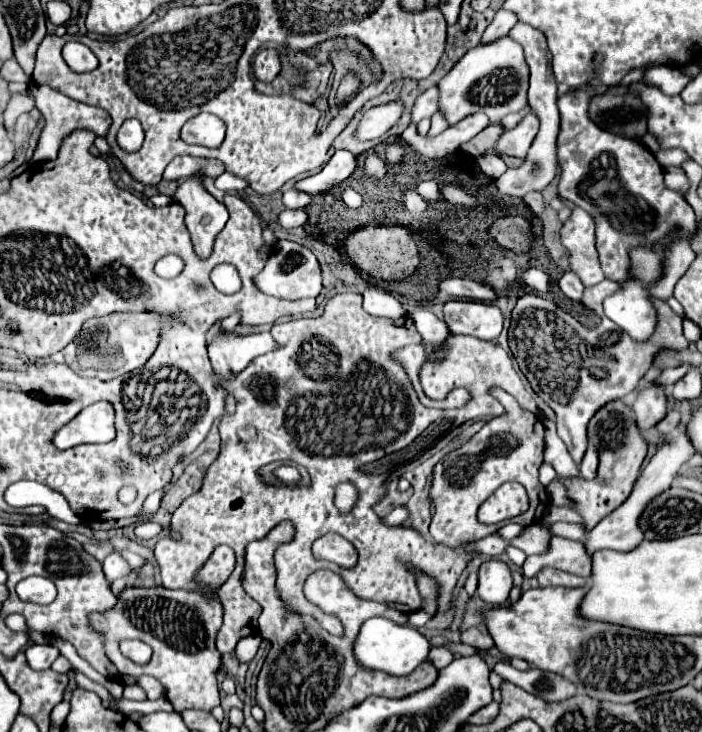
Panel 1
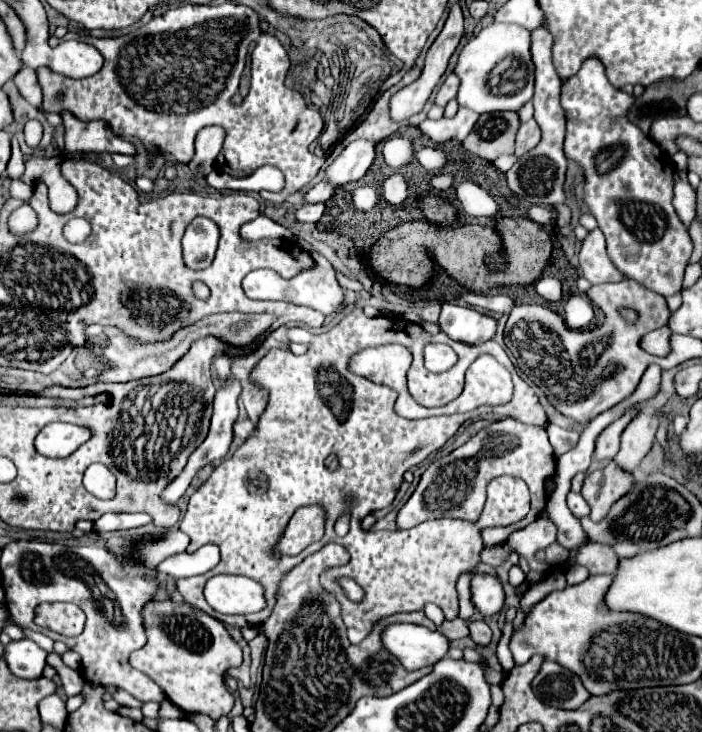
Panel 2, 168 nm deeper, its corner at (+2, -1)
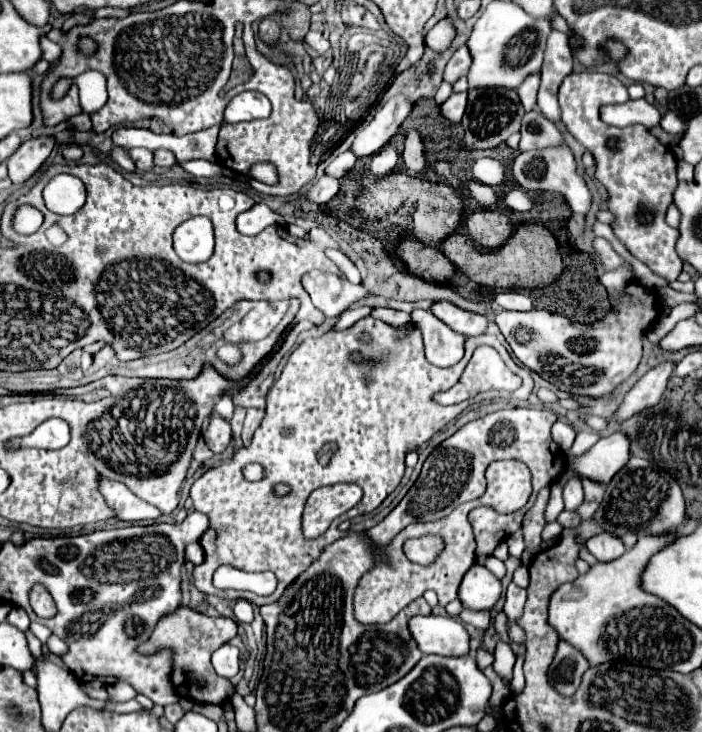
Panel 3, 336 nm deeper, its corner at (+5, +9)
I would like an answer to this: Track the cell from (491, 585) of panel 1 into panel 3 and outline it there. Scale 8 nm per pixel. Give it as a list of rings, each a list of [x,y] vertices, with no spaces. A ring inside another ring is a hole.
[[[476,563],[464,575],[460,583],[458,599],[462,601],[464,609],[484,611],[496,605],[496,601],[500,599],[500,593],[502,593],[500,581],[484,565]]]

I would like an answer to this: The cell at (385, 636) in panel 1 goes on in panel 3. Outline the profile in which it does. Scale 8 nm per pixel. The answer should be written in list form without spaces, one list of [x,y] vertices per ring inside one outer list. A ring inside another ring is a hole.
[[[418,615],[408,623],[412,637],[416,639],[422,653],[434,653],[444,657],[462,657],[470,651],[470,635],[462,623],[452,617]]]

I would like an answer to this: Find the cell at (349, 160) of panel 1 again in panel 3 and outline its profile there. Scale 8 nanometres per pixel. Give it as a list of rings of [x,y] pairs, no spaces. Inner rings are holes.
[[[396,95],[392,97],[382,111],[376,113],[376,123],[372,121],[368,127],[364,127],[360,131],[360,135],[356,137],[352,149],[358,157],[366,157],[372,155],[376,151],[380,151],[398,131],[398,127],[408,119],[410,111],[412,111],[414,103],[408,101],[406,95]]]

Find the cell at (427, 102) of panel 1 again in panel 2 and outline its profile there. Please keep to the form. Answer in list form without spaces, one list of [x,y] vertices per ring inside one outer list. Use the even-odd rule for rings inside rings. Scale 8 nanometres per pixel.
[[[449,73],[449,75],[445,77],[445,81],[441,83],[437,95],[435,95],[435,105],[445,107],[445,105],[455,97],[457,87],[459,87],[459,79],[457,79],[457,75],[455,75],[455,73]]]

